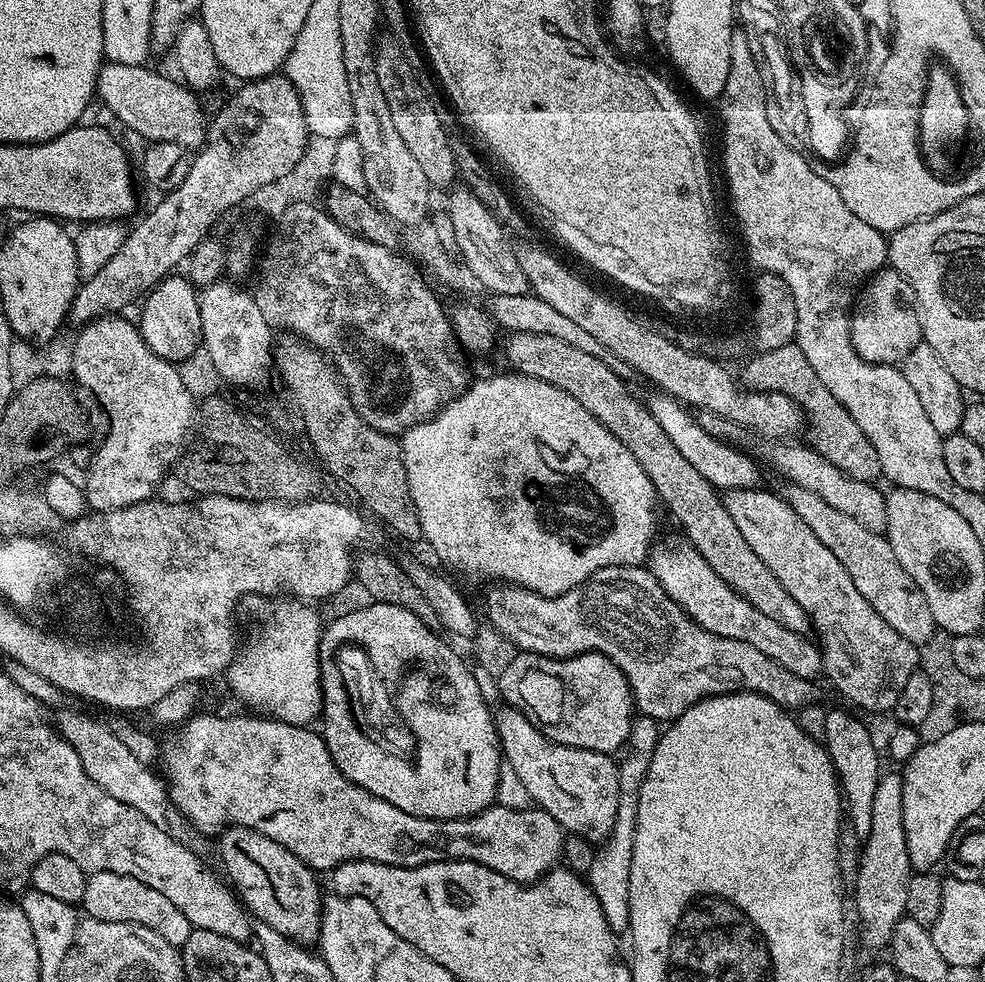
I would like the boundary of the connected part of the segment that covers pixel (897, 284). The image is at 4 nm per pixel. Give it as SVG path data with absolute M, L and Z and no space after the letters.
M885 266L869 276L856 294L850 313L854 350L871 364L903 365L906 354L922 343L920 310L910 282L896 268Z

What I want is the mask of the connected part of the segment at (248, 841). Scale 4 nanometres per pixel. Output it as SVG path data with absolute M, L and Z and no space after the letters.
M226 828L219 833L219 840L220 860L228 871L227 879L245 909L250 910L259 923L273 927L294 943L315 945L320 939L322 907L322 891L316 881L317 873L290 854L286 846L249 828Z

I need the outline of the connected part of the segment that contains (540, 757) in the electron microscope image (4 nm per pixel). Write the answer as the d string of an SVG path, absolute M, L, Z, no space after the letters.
M497 707L494 719L503 763L518 774L531 803L550 814L565 833L580 835L593 846L607 841L620 805L619 763L609 753L562 746L546 738L516 708Z

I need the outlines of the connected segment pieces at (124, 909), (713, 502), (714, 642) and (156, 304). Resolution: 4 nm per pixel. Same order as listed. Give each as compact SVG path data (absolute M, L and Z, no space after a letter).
M93 872L88 876L82 908L85 908L87 915L94 920L102 922L130 922L138 926L146 926L146 930L154 930L170 946L183 949L186 938L190 938L193 927L191 922L165 898L154 886L146 886L146 882L138 882L138 878L126 874L110 874L109 872Z
M514 332L505 337L502 352L504 348L504 360L513 373L558 386L558 390L566 390L566 394L578 398L578 402L582 402L582 406L586 406L586 410L590 410L590 414L594 414L594 418L598 418L598 422L602 422L602 426L606 426L634 458L638 458L638 466L646 470L646 478L650 478L659 503L668 507L669 514L684 527L681 528L683 535L724 582L756 610L762 610L762 614L774 618L774 622L782 622L786 630L794 630L794 634L803 636L813 631L806 610L790 598L786 586L774 578L774 570L750 550L750 542L742 538L742 530L738 530L734 518L730 518L718 489L682 458L674 442L666 438L666 430L654 422L647 403L643 399L636 400L635 394L624 385L623 378L606 361L599 360L601 357L597 353L562 342L562 338L554 338L548 332Z
M647 567L603 568L561 596L539 596L515 586L493 588L496 589L488 600L487 623L515 644L520 652L549 656L551 660L570 660L583 652L600 652L622 670L632 691L635 711L658 722L677 720L698 701L710 696L726 696L730 692L757 692L785 710L799 710L817 703L817 685L813 681L790 674L790 670L778 666L774 658L766 658L762 650L754 650L754 646L746 646L746 642L702 630L702 626L695 624L666 595Z
M169 274L147 293L143 304L138 327L146 346L150 346L154 354L163 360L181 362L190 359L196 348L198 352L202 344L202 314L198 290L191 281L180 274Z

